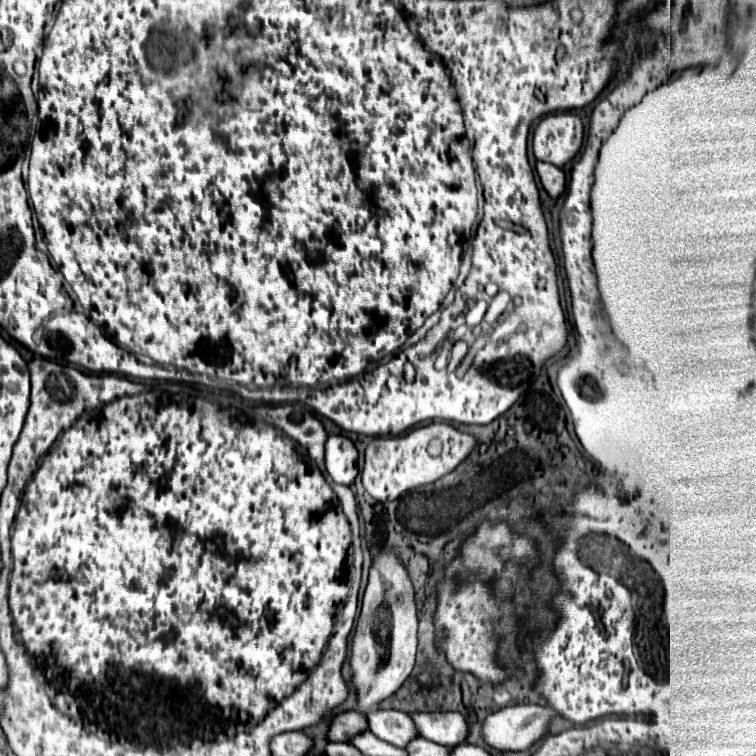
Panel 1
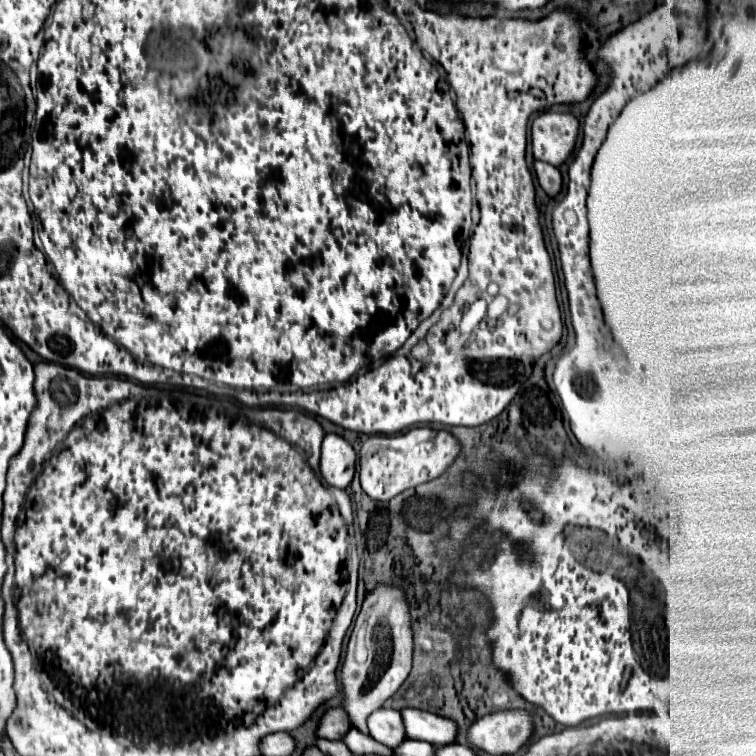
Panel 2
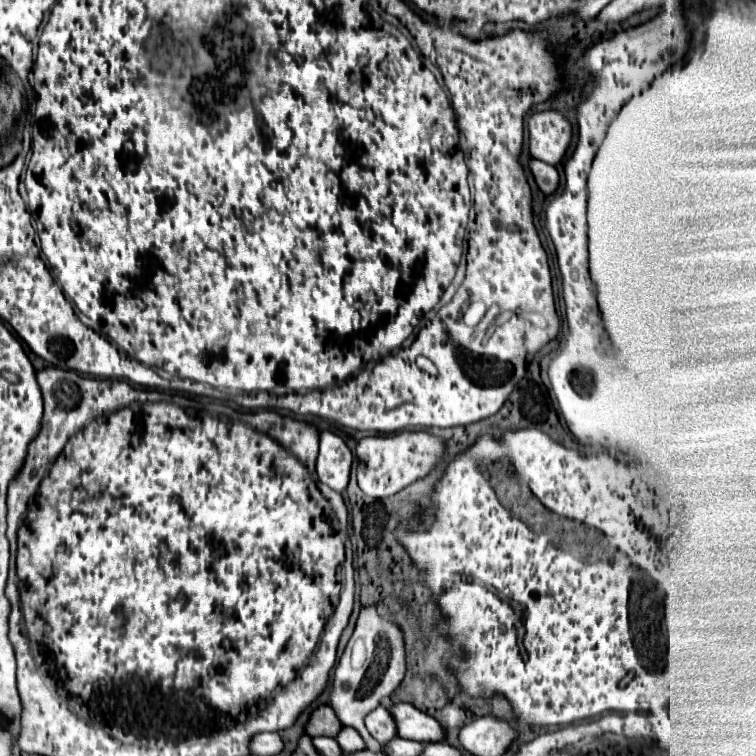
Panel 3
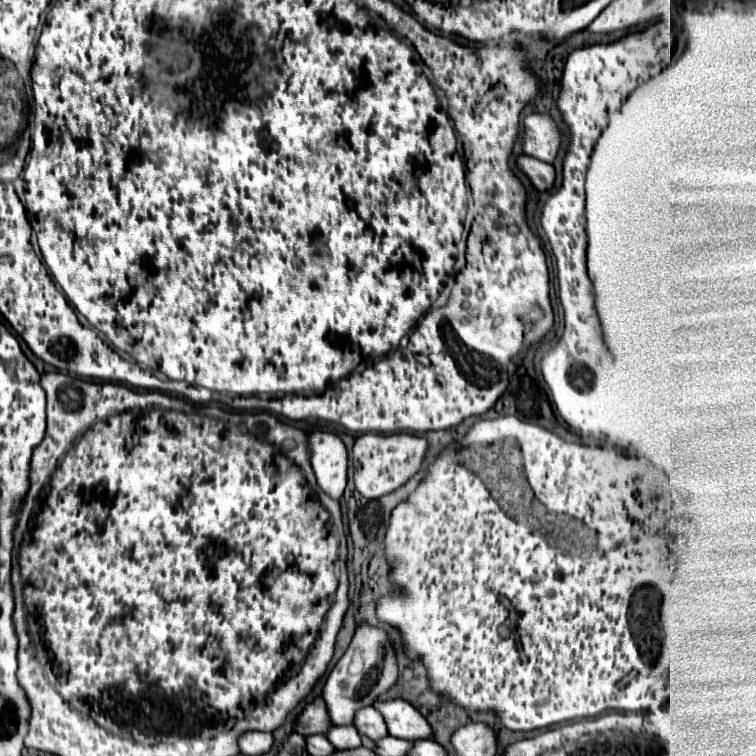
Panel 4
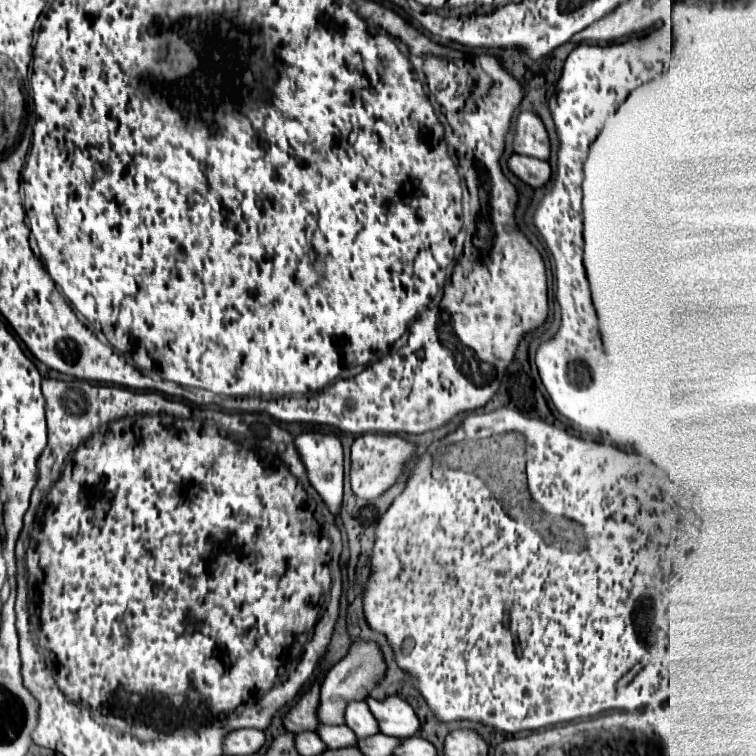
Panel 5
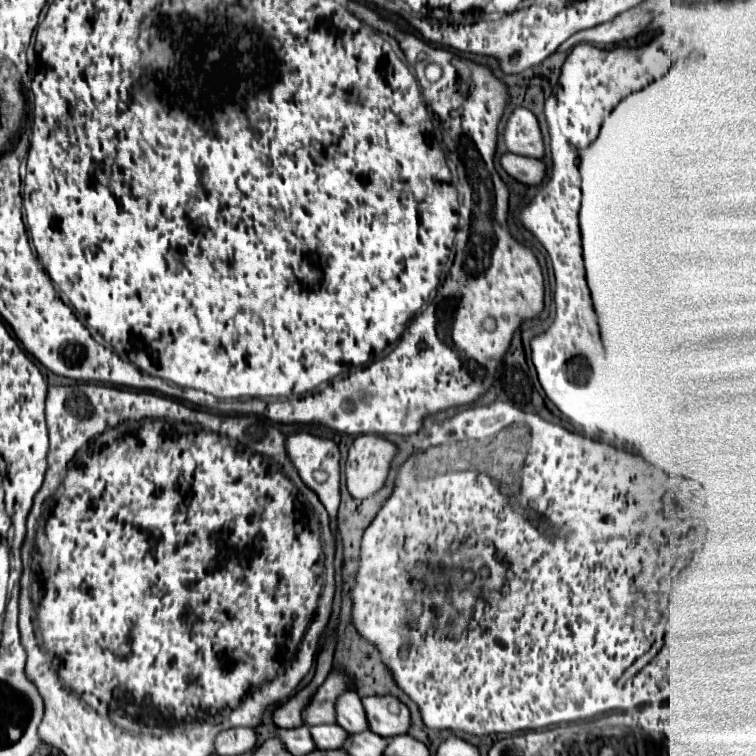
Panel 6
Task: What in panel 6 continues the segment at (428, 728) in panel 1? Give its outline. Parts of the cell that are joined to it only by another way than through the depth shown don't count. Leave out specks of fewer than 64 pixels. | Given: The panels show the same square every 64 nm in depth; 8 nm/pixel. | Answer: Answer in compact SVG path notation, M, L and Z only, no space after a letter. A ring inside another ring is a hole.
M366 696L362 698L366 720L370 730L378 736L390 738L396 734L406 734L410 726L408 708L394 696Z

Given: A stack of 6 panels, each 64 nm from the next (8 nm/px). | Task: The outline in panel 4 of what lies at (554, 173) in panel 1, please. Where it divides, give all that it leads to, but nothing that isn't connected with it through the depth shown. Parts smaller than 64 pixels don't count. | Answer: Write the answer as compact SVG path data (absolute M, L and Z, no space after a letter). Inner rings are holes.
M520 156L516 160L518 168L528 176L528 180L538 188L538 190L548 190L552 184L554 184L554 168L552 164L548 162L542 162L542 160L536 160L532 156Z

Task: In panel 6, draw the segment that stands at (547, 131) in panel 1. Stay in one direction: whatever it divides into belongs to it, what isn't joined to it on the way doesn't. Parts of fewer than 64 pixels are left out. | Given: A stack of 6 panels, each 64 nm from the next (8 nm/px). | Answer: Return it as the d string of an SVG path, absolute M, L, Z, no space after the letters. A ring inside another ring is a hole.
M522 106L514 108L508 118L504 128L504 142L512 154L530 156L530 158L542 158L544 154L538 120L528 108Z

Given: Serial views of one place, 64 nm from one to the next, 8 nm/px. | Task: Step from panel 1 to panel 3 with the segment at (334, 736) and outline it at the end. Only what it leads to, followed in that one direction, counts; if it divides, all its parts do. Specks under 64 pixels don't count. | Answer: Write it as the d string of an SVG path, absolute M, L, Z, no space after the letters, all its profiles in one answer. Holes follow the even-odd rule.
M322 704L322 706L318 706L310 714L310 718L308 718L306 726L304 726L304 732L310 738L314 738L314 736L336 736L338 730L340 730L340 726L342 724L338 722L334 710L328 704Z

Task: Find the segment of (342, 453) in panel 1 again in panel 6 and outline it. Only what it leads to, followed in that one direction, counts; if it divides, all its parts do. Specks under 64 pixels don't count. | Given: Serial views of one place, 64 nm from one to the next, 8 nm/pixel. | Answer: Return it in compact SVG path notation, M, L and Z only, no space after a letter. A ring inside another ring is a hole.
M298 432L286 438L286 454L290 458L290 462L294 464L294 468L298 470L302 482L312 488L320 502L326 506L330 518L336 516L338 504L340 504L340 452L338 446L332 440L326 438L318 438L306 432Z

